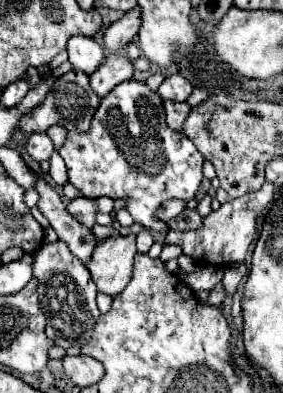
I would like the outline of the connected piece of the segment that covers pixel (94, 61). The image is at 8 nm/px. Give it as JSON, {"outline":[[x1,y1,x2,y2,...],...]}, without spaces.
{"outline":[[72,37,68,41,68,55,72,67,86,75,92,75,106,57,104,47,100,47,94,39,88,37]]}

